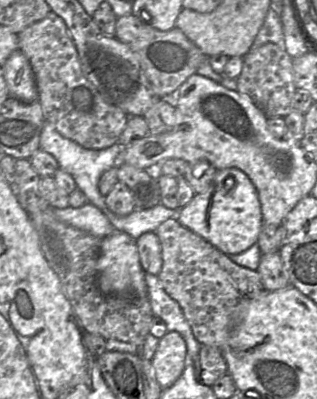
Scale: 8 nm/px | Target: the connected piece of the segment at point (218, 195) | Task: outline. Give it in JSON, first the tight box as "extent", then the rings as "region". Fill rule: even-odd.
{"extent":[175,168,263,255],"region":[[[238,168],[217,170],[208,188],[195,194],[175,218],[226,255],[239,254],[257,243],[263,225],[258,193],[249,177]]]}

